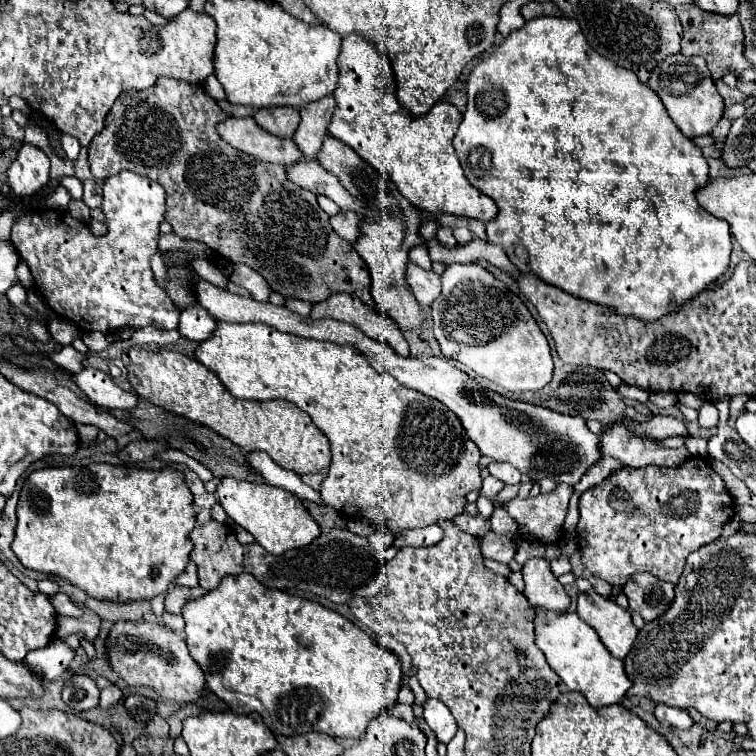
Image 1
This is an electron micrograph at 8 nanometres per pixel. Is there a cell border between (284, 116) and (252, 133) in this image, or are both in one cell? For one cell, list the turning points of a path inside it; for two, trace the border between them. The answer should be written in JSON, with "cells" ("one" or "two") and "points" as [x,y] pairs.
{"cells":"two","points":[[252,117],[265,131],[269,131],[269,133],[272,133],[273,135],[278,135],[279,137],[284,137],[285,139],[293,138]]}

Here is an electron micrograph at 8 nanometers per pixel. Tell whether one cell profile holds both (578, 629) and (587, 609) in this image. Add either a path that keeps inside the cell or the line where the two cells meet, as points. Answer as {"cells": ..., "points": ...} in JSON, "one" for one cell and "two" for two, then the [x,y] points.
{"cells":"two","points":[[576,613],[587,625],[590,625],[597,632],[598,638],[605,645],[607,651],[613,657],[623,660]]}

